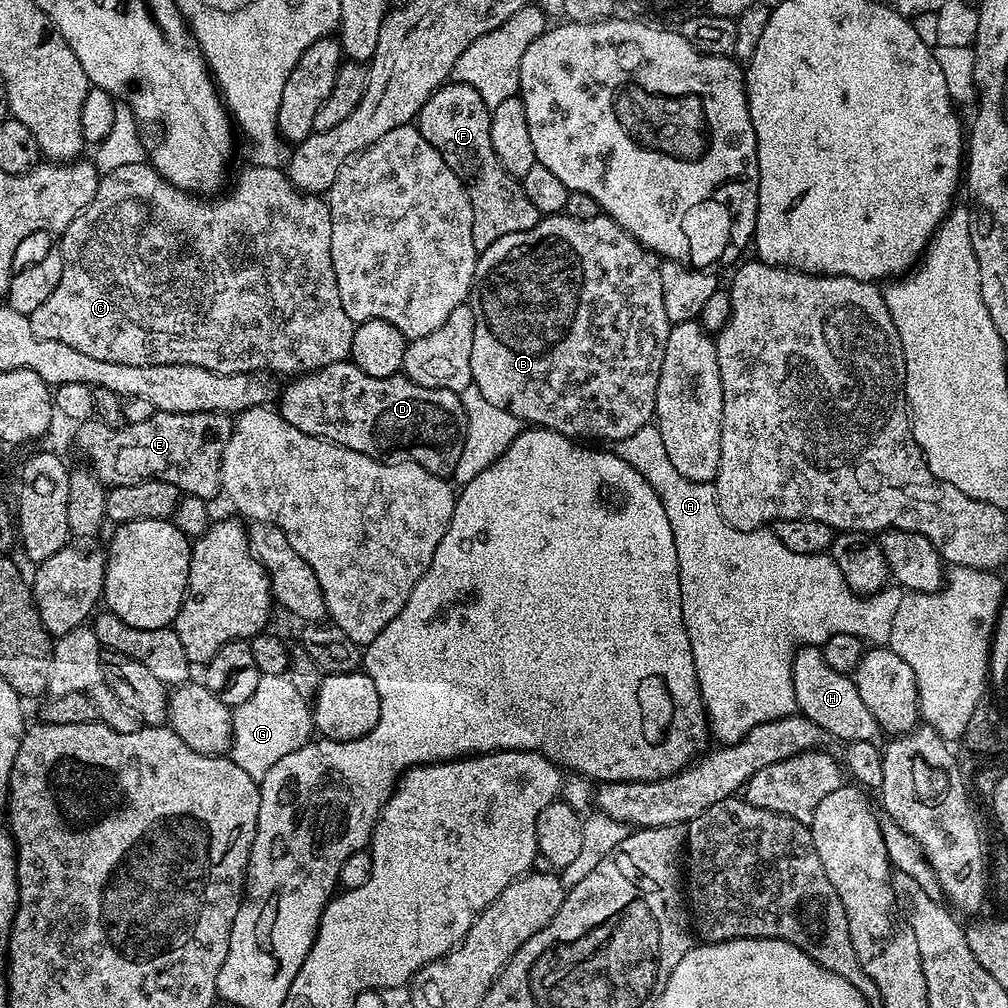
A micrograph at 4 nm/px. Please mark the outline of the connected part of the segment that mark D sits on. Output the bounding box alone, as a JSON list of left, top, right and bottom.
[278,359,468,477]

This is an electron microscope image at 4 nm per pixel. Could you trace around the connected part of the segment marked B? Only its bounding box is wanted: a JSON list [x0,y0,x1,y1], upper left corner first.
[470,214,670,442]

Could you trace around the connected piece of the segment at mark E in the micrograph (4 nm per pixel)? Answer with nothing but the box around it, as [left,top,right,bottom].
[76,412,234,502]

